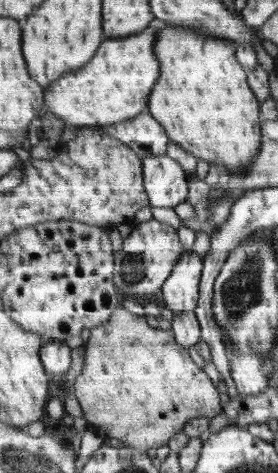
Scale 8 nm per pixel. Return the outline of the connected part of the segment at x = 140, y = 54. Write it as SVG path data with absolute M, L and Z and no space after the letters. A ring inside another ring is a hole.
M158 25L125 38L106 39L98 55L81 70L64 75L52 83L45 95L44 113L56 113L69 126L108 127L138 118L149 110L154 87L161 79L160 58L156 55Z

